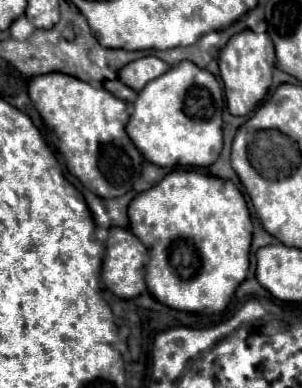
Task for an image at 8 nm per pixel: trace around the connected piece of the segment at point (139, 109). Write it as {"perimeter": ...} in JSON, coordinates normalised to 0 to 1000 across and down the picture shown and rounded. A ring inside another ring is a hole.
{"perimeter":[[[626,155],[500,206],[440,263],[440,294],[414,335],[487,418],[540,433],[699,428],[738,381],[738,232],[719,201]]]}

